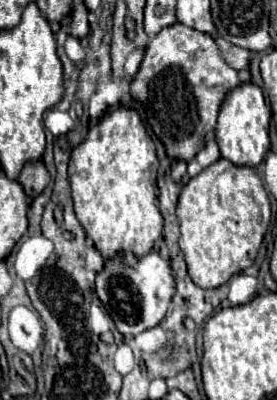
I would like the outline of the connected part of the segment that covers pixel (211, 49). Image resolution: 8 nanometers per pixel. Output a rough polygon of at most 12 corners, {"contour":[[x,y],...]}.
{"contour":[[165,27],[131,81],[173,159],[191,161],[239,85],[209,33]]}

